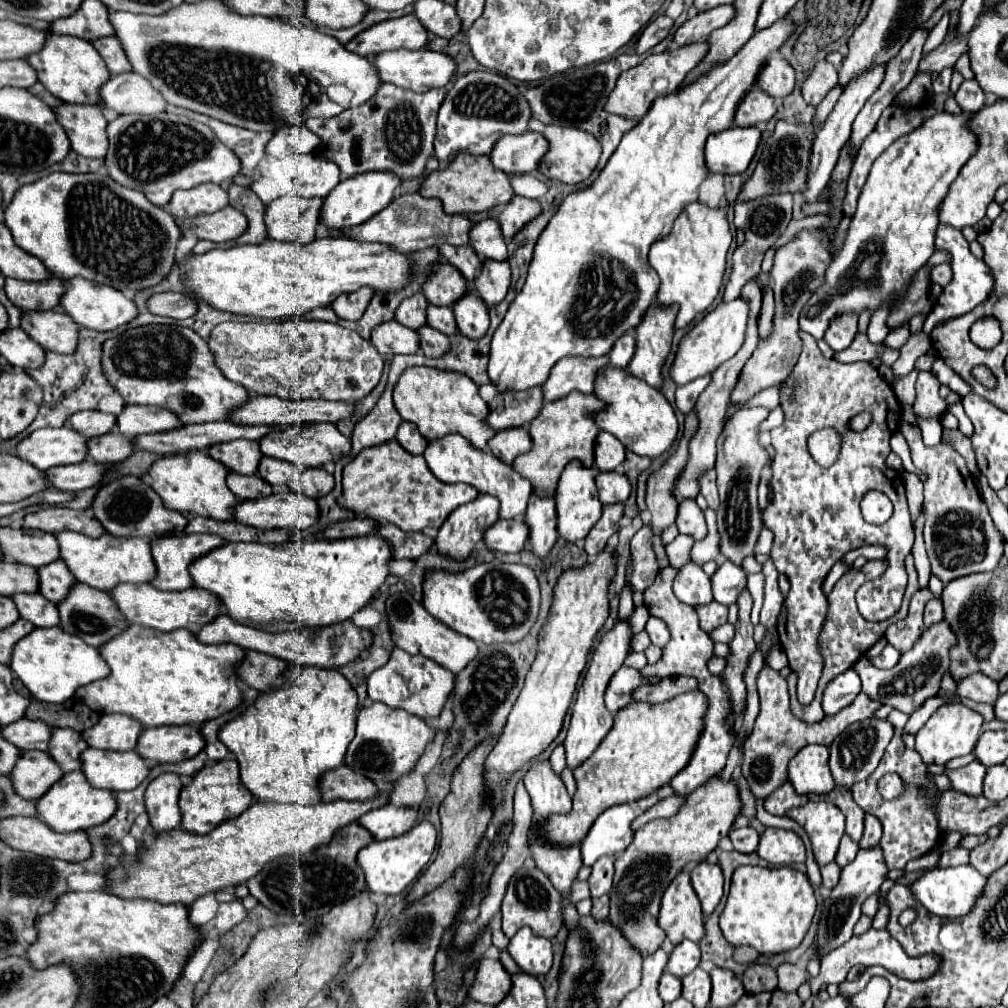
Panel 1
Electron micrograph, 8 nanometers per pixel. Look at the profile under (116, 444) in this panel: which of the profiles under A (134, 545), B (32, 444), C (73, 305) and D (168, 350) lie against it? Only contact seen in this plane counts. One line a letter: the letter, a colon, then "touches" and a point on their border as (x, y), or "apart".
A: apart
B: touches (87, 448)
C: apart
D: touches (125, 436)

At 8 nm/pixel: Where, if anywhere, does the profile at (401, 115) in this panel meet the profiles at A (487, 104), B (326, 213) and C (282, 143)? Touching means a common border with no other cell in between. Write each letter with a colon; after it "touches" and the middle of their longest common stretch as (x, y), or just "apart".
A: touches (436, 123)
B: touches (374, 170)
C: touches (313, 133)

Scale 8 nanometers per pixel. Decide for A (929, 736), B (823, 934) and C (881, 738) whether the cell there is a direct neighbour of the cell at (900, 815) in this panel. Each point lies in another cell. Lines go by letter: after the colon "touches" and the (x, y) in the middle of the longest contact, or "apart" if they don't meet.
A: touches (920, 756)
B: touches (883, 856)
C: touches (878, 763)

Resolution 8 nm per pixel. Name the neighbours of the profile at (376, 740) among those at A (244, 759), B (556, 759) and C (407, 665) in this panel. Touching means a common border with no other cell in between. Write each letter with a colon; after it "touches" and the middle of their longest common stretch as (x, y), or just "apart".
A: touches (354, 735)
B: apart
C: touches (397, 707)

